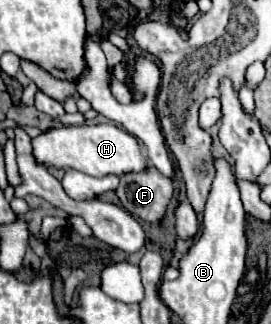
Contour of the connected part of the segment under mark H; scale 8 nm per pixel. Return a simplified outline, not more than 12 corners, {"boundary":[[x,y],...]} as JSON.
{"boundary":[[112,123],[32,139],[46,167],[92,177],[144,171],[138,139]]}

